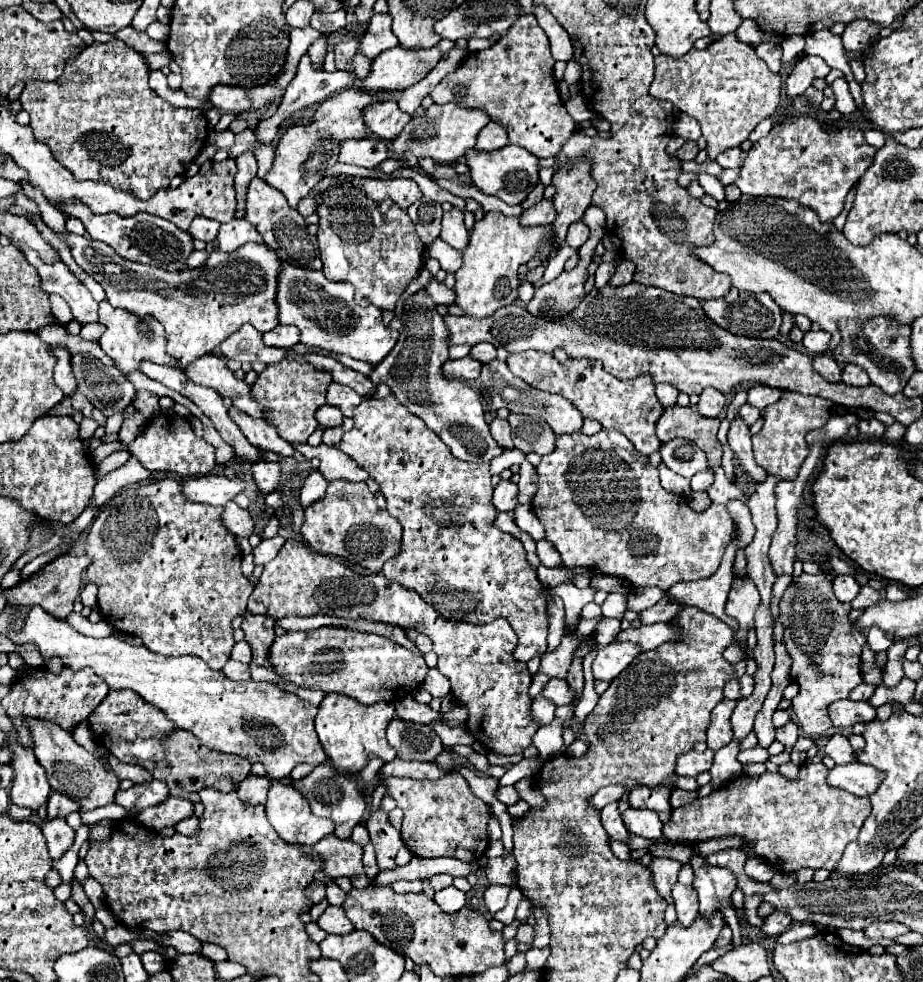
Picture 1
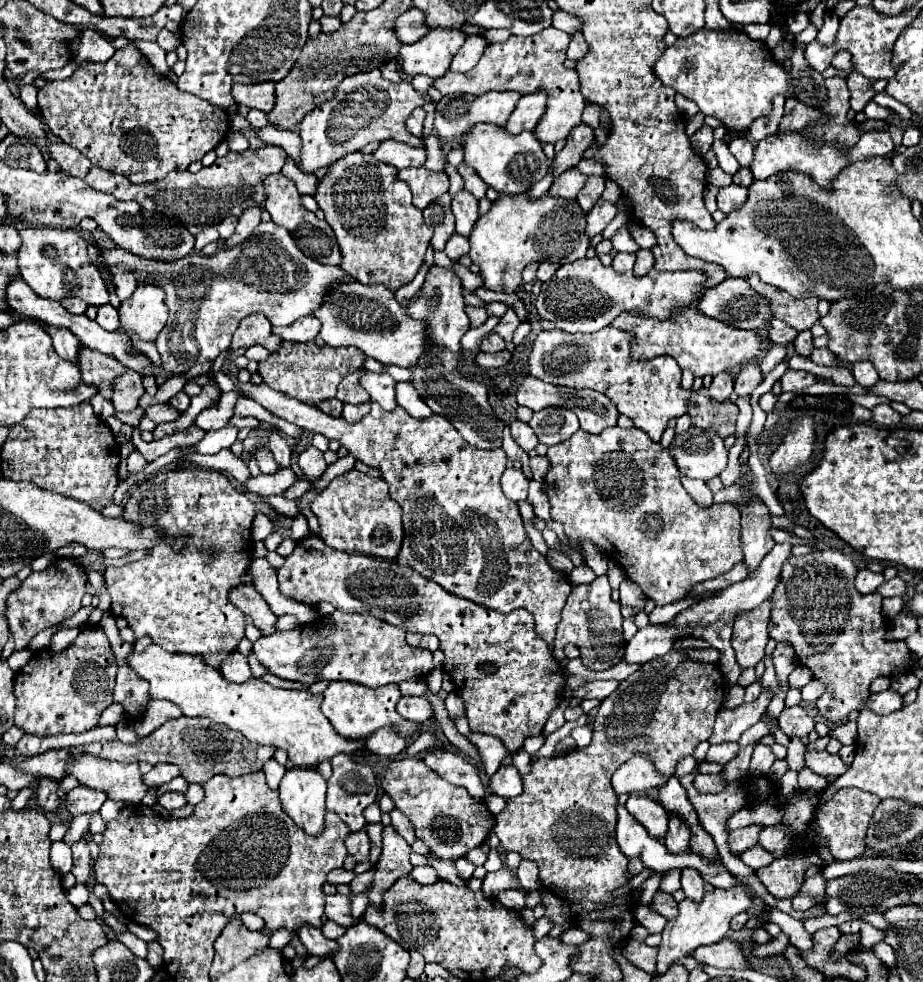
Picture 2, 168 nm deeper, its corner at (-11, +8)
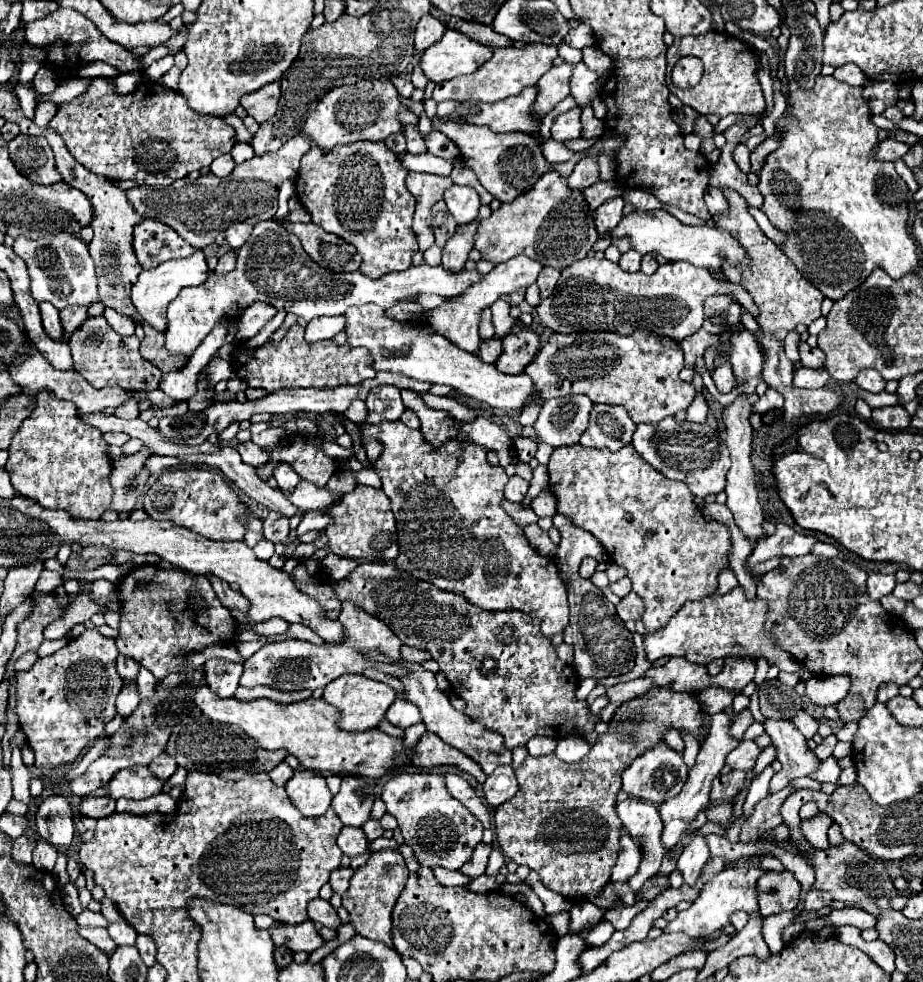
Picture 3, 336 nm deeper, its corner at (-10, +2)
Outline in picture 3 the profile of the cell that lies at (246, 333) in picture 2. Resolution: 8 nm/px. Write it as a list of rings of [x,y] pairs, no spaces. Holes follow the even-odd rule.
[[[253,302],[253,306],[247,306],[245,314],[239,320],[237,342],[245,342],[253,338],[275,314],[277,310],[273,306],[265,306],[265,302]]]

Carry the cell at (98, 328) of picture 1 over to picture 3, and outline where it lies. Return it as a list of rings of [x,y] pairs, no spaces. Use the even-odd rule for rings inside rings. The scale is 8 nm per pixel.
[[[111,308],[105,310],[105,318],[107,318],[109,326],[111,326],[117,334],[121,334],[121,336],[131,336],[131,334],[135,334],[135,326],[137,326],[137,324],[135,324],[131,318],[121,316],[121,314],[117,314],[117,312],[111,310]]]

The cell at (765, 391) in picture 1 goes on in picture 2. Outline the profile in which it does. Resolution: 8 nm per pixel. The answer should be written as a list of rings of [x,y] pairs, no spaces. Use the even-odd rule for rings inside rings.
[[[786,370],[786,374],[780,378],[782,392],[798,392],[802,388],[808,388],[814,384],[814,374],[800,372],[800,370]]]

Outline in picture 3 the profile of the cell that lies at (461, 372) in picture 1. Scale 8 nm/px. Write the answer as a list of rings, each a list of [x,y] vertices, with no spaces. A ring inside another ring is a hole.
[[[521,330],[517,334],[509,334],[503,340],[503,354],[495,362],[495,366],[505,374],[521,374],[527,364],[535,360],[537,352],[539,336],[533,330]]]

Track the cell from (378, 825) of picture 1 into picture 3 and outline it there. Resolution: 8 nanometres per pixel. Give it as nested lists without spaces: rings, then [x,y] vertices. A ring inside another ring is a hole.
[[[397,850],[373,852],[371,858],[367,860],[367,864],[363,864],[361,868],[355,870],[355,874],[351,878],[351,884],[349,884],[349,890],[341,896],[343,898],[343,908],[351,916],[351,924],[355,928],[355,934],[365,936],[369,940],[383,942],[383,944],[393,948],[391,912],[393,912],[393,906],[395,906],[397,898],[401,896],[401,890],[405,888],[407,876],[409,876],[409,870],[405,866],[403,856]]]

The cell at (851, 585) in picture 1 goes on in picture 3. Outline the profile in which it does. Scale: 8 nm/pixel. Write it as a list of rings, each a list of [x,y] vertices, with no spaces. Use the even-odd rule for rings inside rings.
[[[871,574],[867,580],[867,592],[873,600],[879,600],[893,592],[897,580],[893,574]]]

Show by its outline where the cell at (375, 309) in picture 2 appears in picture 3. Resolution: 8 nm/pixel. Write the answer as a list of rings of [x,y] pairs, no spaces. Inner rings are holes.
[[[365,304],[365,306],[353,306],[345,312],[347,318],[347,328],[345,332],[349,334],[349,346],[357,348],[363,346],[373,354],[375,360],[375,370],[389,370],[389,372],[399,372],[415,380],[429,380],[435,384],[449,384],[455,390],[459,390],[463,396],[471,396],[475,400],[487,402],[491,408],[501,408],[509,412],[521,414],[523,408],[527,406],[529,400],[535,398],[537,388],[531,382],[531,378],[523,374],[503,374],[495,368],[495,364],[485,364],[481,362],[475,354],[469,354],[465,350],[457,350],[447,338],[441,334],[429,334],[425,328],[417,328],[407,322],[397,322],[385,316],[385,310],[377,304]],[[409,346],[409,354],[397,356],[397,358],[385,358],[383,350],[395,352],[403,350]]]

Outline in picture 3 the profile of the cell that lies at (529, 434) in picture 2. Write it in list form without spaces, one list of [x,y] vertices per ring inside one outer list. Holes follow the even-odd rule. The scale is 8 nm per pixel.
[[[521,436],[513,444],[515,444],[515,452],[517,452],[517,460],[519,462],[529,462],[535,456],[535,452],[537,452],[537,442],[533,442],[529,438]]]

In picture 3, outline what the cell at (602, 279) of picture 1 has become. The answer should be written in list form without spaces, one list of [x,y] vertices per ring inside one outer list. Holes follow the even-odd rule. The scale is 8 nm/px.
[[[635,250],[625,252],[625,254],[621,256],[621,260],[619,260],[619,266],[621,266],[623,270],[627,270],[627,272],[637,272],[639,266],[641,266],[641,254],[637,254]]]

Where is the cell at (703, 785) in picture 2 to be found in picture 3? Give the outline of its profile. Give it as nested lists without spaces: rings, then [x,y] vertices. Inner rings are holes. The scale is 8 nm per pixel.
[[[731,770],[729,774],[721,774],[713,780],[711,788],[711,800],[721,800],[721,798],[731,798],[737,796],[745,788],[745,772],[735,772]]]

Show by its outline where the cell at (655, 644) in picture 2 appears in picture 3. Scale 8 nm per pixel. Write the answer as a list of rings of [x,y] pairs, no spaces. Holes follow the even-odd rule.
[[[735,586],[727,594],[719,596],[717,592],[705,596],[695,602],[687,602],[669,622],[665,628],[657,630],[655,634],[645,634],[645,650],[649,662],[655,662],[663,656],[681,656],[689,662],[707,666],[711,660],[717,658],[765,658],[769,664],[775,664],[779,670],[797,672],[799,664],[793,656],[777,646],[777,638],[765,628],[767,620],[767,604],[761,598],[747,598],[745,588]]]

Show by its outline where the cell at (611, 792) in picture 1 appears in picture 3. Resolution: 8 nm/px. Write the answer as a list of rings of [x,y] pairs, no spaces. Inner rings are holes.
[[[657,742],[651,750],[639,754],[623,772],[623,790],[639,800],[647,800],[653,804],[661,804],[673,796],[677,796],[687,778],[687,764],[683,762],[683,752],[671,748],[667,742]]]

